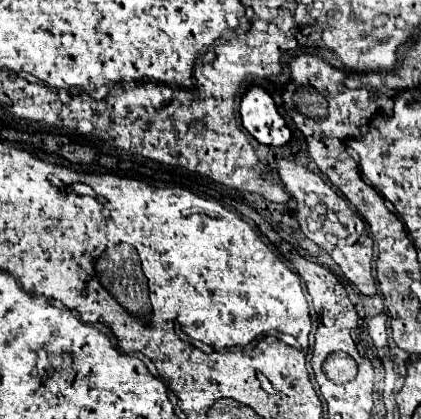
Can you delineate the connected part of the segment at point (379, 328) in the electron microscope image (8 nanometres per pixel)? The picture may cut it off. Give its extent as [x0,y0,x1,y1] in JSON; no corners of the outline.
[367,313,387,351]

